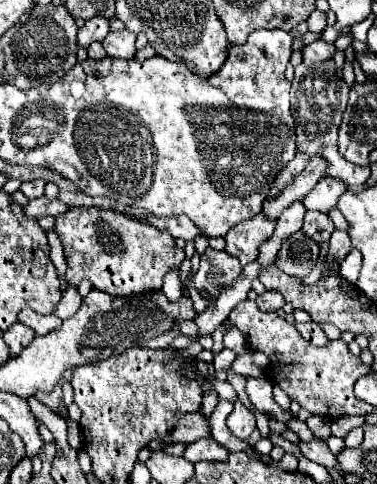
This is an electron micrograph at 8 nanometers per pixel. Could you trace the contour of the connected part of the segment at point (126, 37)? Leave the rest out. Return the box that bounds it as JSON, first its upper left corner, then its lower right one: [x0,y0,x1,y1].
[101,30,135,58]

